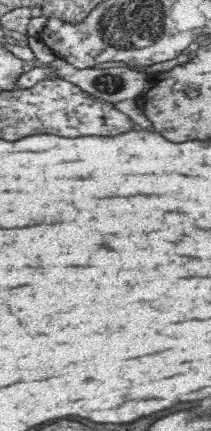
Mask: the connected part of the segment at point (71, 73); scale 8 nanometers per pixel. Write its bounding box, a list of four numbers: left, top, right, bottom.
[49,58,149,103]

